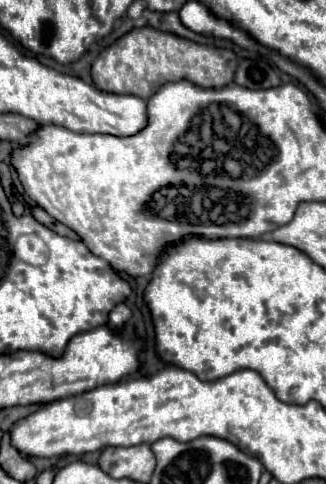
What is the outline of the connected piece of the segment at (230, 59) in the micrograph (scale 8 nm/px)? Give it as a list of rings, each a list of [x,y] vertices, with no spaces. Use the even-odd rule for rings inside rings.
[[[150,26],[134,28],[112,46],[102,50],[92,64],[92,80],[98,90],[114,94],[132,94],[138,98],[150,98],[162,84],[170,80],[190,80],[202,84],[202,88],[222,88],[234,80],[238,58],[228,48],[204,46],[180,38],[170,32],[162,32]]]

